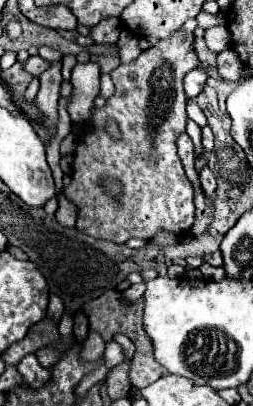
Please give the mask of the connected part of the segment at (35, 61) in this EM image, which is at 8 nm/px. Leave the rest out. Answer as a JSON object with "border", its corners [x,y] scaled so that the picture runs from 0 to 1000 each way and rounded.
{"border":[[[138,135],[138,140],[115,140],[99,155],[83,155],[83,165],[91,165],[107,180],[154,190],[162,175],[178,175],[178,165],[194,165],[194,150],[178,150],[178,145],[162,145],[154,135]]]}

